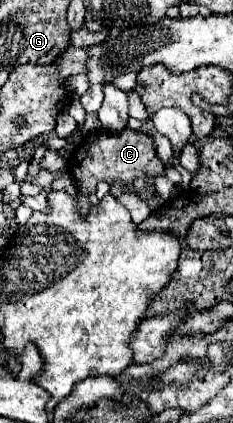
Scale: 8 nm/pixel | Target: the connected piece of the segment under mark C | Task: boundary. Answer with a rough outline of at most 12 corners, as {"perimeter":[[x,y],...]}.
{"perimeter":[[135,130],[87,134],[67,160],[77,212],[97,182],[155,194],[163,176],[153,140]]}

